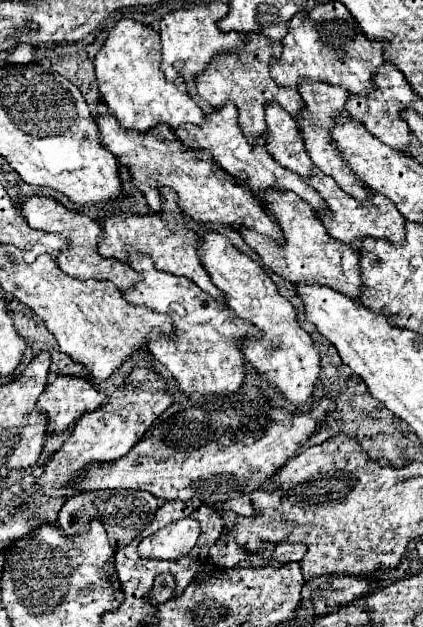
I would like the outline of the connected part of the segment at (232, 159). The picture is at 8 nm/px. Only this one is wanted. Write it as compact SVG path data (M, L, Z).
M226 101L222 107L218 107L212 113L208 113L202 125L184 123L184 125L176 127L174 135L186 147L202 147L202 149L206 149L210 153L210 157L214 159L214 163L218 163L224 171L228 171L232 177L236 177L244 187L250 187L252 191L258 191L260 187L262 189L268 189L268 187L290 189L290 191L298 193L298 197L302 197L314 211L326 207L322 203L322 197L310 185L306 185L298 177L298 173L294 173L290 169L284 169L282 165L278 165L270 157L270 153L266 151L262 139L256 141L254 145L248 143L248 139L242 135L242 129L238 125L238 109L236 109L236 105L232 101Z

